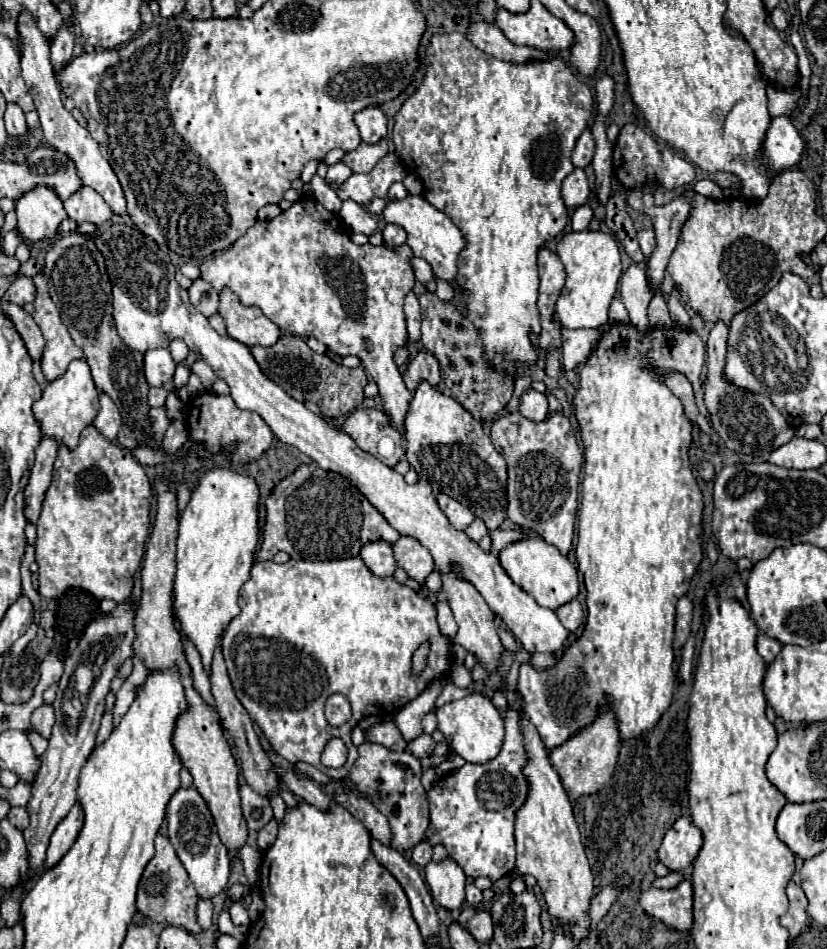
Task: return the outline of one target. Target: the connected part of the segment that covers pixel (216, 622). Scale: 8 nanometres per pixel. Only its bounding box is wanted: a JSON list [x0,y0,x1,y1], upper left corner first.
[174,468,258,674]

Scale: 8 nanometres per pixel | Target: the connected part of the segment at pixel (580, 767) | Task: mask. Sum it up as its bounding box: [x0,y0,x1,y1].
[550,706,620,800]

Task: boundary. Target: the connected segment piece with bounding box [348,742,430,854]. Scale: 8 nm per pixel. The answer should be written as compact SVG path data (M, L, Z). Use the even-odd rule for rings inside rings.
M362 742L358 746L358 754L360 756L354 762L348 776L352 786L388 818L392 830L390 846L402 854L412 850L424 838L430 826L428 798L426 798L426 790L420 784L420 776L422 776L420 762L408 750L394 752L372 742Z

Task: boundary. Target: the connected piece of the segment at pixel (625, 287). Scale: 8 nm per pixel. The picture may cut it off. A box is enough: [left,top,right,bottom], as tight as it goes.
[620,264,652,332]

